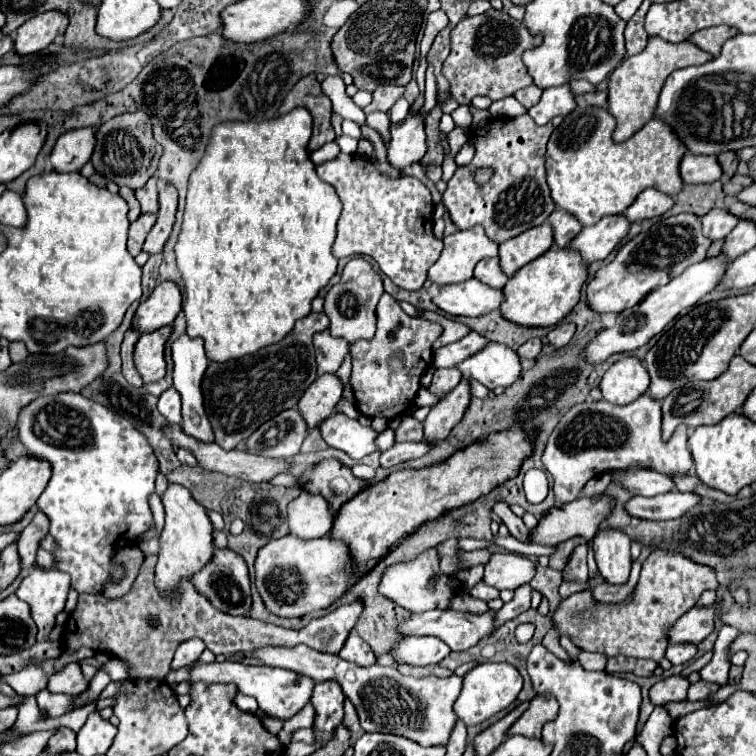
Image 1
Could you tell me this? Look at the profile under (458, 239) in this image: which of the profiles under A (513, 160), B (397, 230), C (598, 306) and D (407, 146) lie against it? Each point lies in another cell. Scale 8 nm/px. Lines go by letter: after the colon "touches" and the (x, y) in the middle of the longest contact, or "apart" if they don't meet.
A: touches (484, 231)
B: touches (435, 261)
C: apart
D: apart

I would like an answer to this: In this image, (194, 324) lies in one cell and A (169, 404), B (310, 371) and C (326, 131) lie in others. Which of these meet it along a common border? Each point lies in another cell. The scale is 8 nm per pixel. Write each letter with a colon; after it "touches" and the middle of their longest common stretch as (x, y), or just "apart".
A: apart
B: touches (263, 347)
C: touches (311, 123)

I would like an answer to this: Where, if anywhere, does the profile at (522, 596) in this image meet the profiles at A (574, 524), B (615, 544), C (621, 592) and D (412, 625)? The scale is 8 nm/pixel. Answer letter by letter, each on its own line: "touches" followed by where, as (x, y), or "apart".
A: apart
B: apart
C: apart
D: touches (492, 621)

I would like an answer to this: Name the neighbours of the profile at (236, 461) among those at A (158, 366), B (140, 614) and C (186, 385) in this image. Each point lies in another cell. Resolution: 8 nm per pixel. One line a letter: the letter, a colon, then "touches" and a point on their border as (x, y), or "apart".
A: apart
B: apart
C: touches (193, 438)

